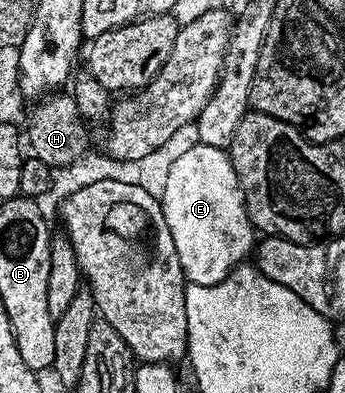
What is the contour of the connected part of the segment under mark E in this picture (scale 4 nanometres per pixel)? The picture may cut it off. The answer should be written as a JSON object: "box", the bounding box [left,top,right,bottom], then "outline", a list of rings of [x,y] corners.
{"box":[160,144,254,285],"outline":[[[198,144],[186,155],[175,160],[167,176],[165,194],[160,197],[160,206],[166,215],[166,227],[174,235],[174,251],[178,251],[178,263],[185,278],[194,285],[213,285],[222,283],[231,269],[245,260],[253,252],[254,226],[248,218],[248,208],[244,206],[244,192],[240,190],[240,180],[232,166],[227,152],[218,147]]]}

